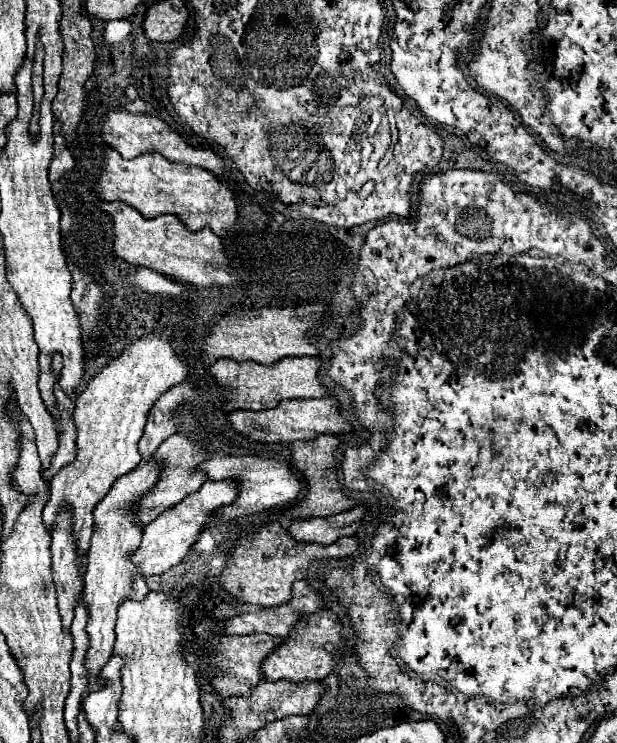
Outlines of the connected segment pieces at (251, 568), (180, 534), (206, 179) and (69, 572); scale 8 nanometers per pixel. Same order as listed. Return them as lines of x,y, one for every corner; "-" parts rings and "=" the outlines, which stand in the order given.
278,521
260,529
254,535
242,535
236,543
236,549
230,555
228,567
224,569
220,583
232,595
238,597
240,603
262,605
262,607
278,607
292,599
294,581
306,579
308,569
322,559
344,559
354,555
358,549
358,541
354,537
340,537
332,545
316,545
316,543
298,543
288,535
288,529
=
226,479
226,481
208,481
200,487
200,491
190,493
188,497
184,497
178,505
174,505
172,509
164,511
162,515
158,515
152,523
148,523
144,527
144,535
142,535
142,543
138,547
138,551
132,555
132,563
140,569
140,573
144,577
150,575
160,575
166,569
178,565
188,551
194,547
198,535
204,531
206,521
226,503
234,503
238,493
240,493
240,483
238,479
=
108,149
94,191
104,201
128,203
146,219
158,215
176,215
190,231
210,227
216,235
222,235
234,231
240,219
240,203
222,181
218,181
212,173
202,167
170,163
162,155
140,155
136,159
126,161
114,149
=
60,513
56,517
56,529
52,531
52,571
54,583
58,591
58,611
62,615
62,625
66,631
70,629
70,621
74,617
76,597
80,589
84,589
82,571
76,565
76,545
70,533
70,515

